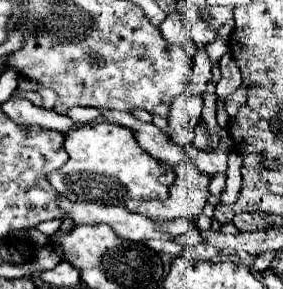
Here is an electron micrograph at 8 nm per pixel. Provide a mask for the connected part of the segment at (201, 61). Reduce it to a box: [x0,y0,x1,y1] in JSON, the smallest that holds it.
[187,47,211,93]

